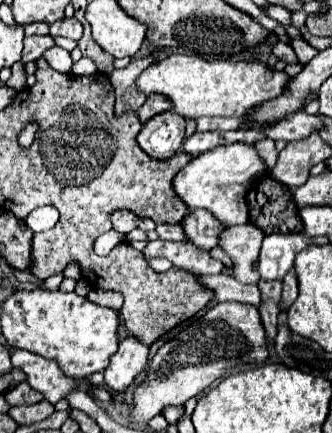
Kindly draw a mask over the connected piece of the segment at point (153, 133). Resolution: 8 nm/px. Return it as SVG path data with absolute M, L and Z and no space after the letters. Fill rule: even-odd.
M172 110L160 112L142 126L136 142L150 158L166 160L184 144L184 118Z

